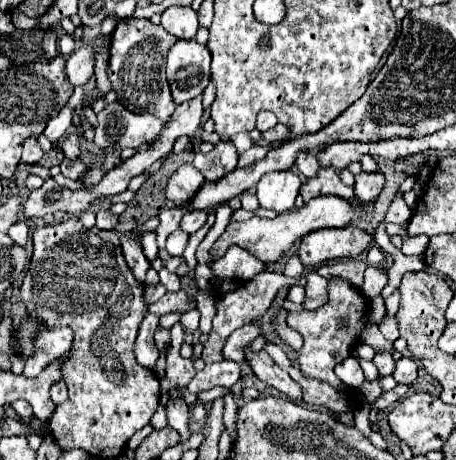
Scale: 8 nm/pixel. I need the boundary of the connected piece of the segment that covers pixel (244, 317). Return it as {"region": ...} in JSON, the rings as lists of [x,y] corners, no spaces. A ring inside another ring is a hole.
{"region":[[[261,272],[257,274],[257,280],[249,280],[243,284],[243,288],[235,290],[235,292],[229,292],[225,294],[223,298],[217,298],[217,316],[213,318],[213,330],[205,342],[205,348],[203,348],[203,362],[205,364],[211,364],[211,362],[221,362],[223,360],[223,346],[229,338],[229,334],[249,322],[255,322],[261,314],[267,312],[267,308],[271,306],[275,294],[279,292],[279,288],[287,286],[289,288],[293,286],[305,287],[307,284],[305,278],[295,279],[283,274],[275,274],[275,272]]]}

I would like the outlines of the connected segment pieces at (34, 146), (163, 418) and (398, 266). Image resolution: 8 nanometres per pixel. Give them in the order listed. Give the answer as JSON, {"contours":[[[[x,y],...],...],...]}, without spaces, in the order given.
{"contours":[[[[37,138],[25,140],[25,144],[23,144],[23,158],[21,160],[27,162],[27,164],[37,164],[41,160],[41,156],[43,156],[43,150],[39,148]]],[[[161,404],[158,406],[149,423],[155,430],[159,430],[167,426],[168,422],[164,406]]],[[[381,222],[379,228],[381,228],[381,250],[387,252],[387,254],[393,258],[393,264],[391,264],[391,268],[387,270],[389,282],[387,282],[387,286],[383,288],[383,292],[381,292],[381,296],[387,298],[387,296],[391,296],[391,294],[395,292],[395,288],[399,286],[403,274],[425,270],[425,262],[423,262],[423,256],[419,256],[419,254],[417,254],[417,256],[405,256],[399,248],[395,248],[395,246],[391,244],[389,234],[385,232],[385,222]]]]}

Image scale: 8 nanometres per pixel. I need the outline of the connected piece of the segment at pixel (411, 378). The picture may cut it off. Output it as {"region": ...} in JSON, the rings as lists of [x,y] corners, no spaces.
{"region":[[[403,356],[403,358],[395,364],[393,376],[395,376],[395,380],[397,380],[399,384],[411,384],[411,382],[415,382],[415,378],[417,378],[417,364],[415,364],[415,360]]]}

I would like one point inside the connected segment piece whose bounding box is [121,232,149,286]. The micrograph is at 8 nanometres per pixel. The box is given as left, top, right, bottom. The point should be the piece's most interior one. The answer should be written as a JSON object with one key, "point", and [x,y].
{"point":[132,250]}

